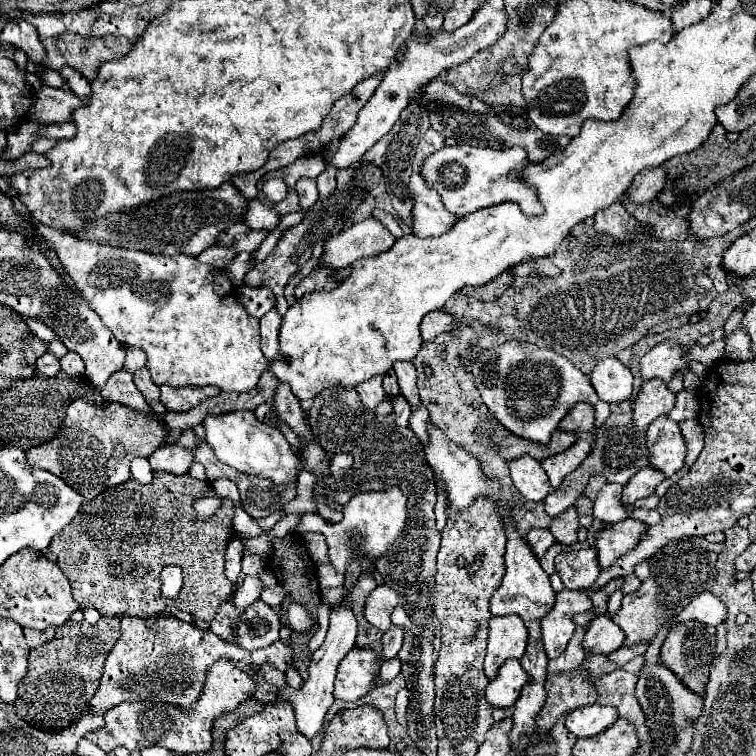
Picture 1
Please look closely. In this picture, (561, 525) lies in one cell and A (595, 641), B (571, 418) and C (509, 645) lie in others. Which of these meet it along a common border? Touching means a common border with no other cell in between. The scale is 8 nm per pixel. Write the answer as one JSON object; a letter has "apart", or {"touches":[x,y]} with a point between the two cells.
{"A":"apart","B":"apart","C":"apart"}

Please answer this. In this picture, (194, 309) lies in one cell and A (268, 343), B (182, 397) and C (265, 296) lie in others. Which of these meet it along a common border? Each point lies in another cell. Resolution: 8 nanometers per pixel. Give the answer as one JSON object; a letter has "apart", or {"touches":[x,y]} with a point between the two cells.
{"A":{"touches":[260,342]},"B":{"touches":[192,386]},"C":{"touches":[245,307]}}

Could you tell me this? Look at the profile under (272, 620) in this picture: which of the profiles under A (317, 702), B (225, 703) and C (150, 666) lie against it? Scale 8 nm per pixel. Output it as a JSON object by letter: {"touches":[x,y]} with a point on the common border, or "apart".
{"A":"apart","B":"apart","C":{"touches":[256,649]}}

